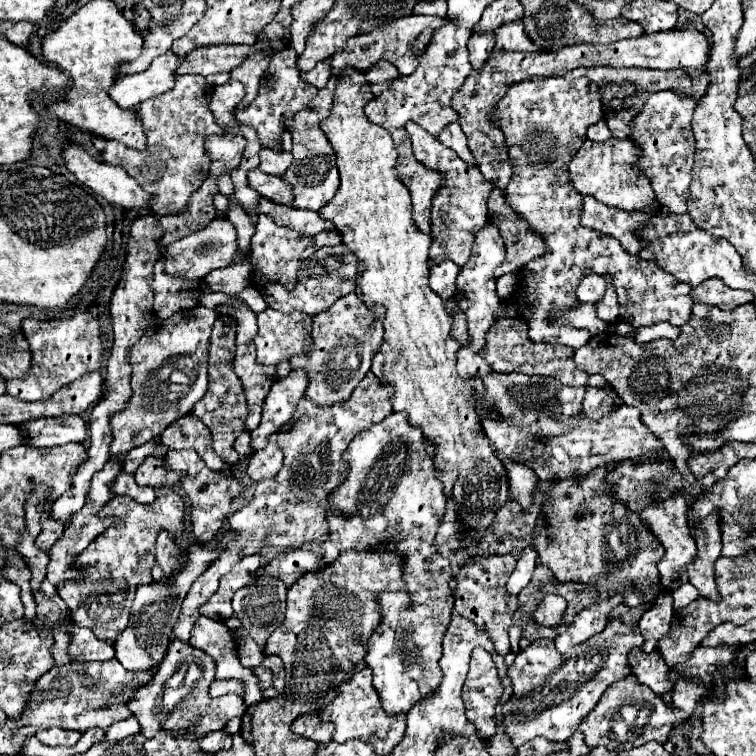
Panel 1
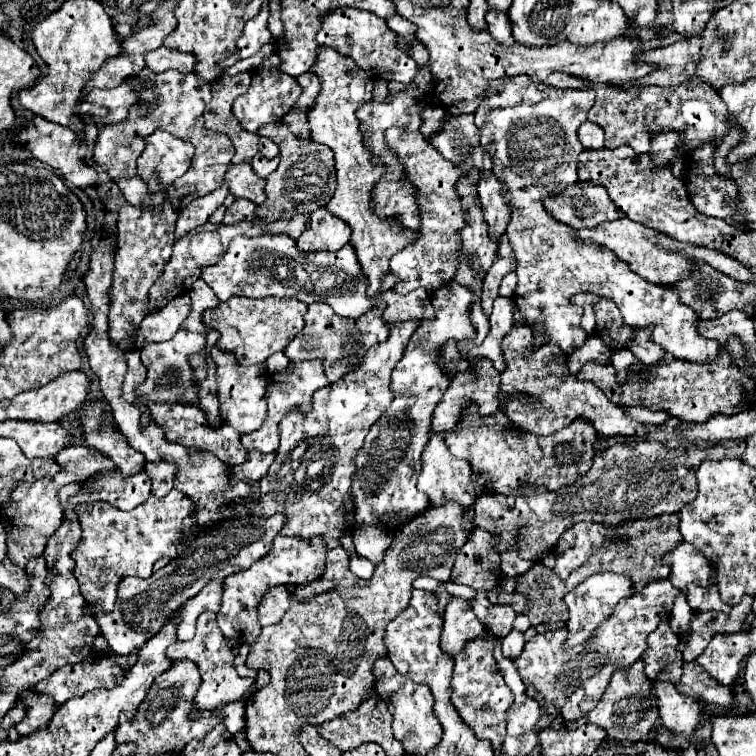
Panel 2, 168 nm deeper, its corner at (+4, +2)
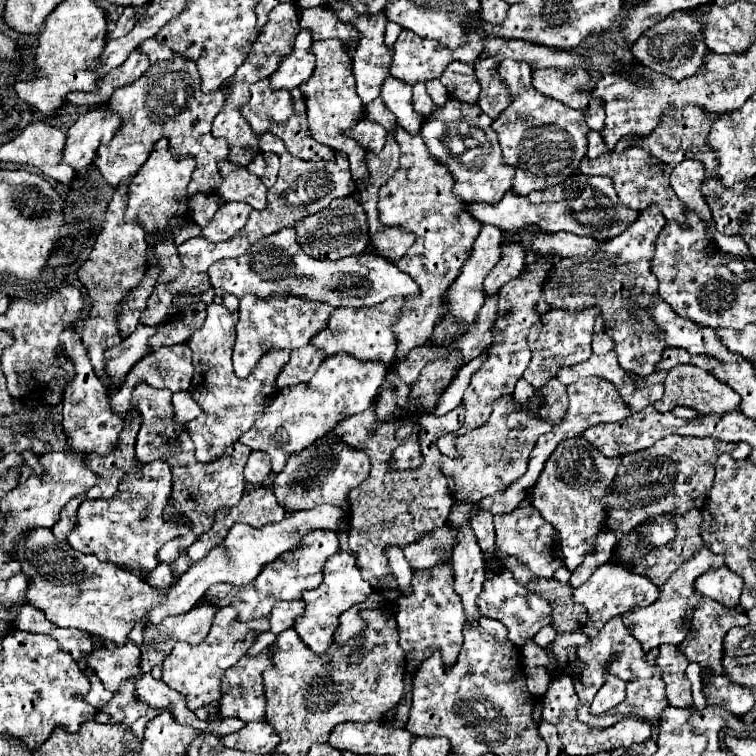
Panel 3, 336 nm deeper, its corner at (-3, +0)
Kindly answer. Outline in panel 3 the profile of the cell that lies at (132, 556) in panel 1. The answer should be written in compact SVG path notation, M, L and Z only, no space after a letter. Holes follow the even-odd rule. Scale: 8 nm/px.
M167 462L139 464L139 474L125 476L119 490L109 500L85 500L77 510L77 524L67 536L73 550L83 554L95 554L99 560L107 560L125 568L133 568L135 574L147 576L159 564L157 552L161 546L177 536L189 534L191 524L183 522L183 514L175 512L171 520L165 520L165 508L171 502L171 468Z

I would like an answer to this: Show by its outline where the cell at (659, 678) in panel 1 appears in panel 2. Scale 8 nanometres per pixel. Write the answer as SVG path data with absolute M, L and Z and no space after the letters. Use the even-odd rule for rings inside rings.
M654 682L652 694L658 700L662 724L674 734L692 738L692 732L702 726L698 700L686 698L676 690L676 686L668 682Z

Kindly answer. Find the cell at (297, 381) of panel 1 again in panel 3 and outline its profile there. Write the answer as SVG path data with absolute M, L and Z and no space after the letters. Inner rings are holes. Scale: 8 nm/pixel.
M345 352L327 356L321 362L319 372L315 372L309 382L279 390L273 402L267 406L263 420L259 420L255 428L245 432L241 436L241 442L247 444L251 450L267 452L273 464L273 472L279 472L283 470L289 454L307 448L319 436L331 432L335 424L339 424L339 420L371 408L385 374L387 364L383 362L361 362Z

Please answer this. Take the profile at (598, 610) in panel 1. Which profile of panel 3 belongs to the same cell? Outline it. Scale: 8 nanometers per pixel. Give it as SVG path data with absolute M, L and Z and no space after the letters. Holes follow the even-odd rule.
M615 564L599 566L583 586L573 590L575 604L581 604L587 608L587 616L589 616L589 622L593 628L603 628L603 624L607 620L611 620L613 616L619 616L635 606L651 604L655 600L655 596L659 596L659 588L655 584L651 584L651 580L647 580L647 576L627 572L627 570L623 570L623 566L615 566Z

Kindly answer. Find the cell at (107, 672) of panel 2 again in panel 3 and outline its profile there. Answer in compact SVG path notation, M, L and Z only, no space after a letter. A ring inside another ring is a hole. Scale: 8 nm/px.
M83 670L83 674L89 678L89 682L91 682L91 690L87 692L87 694L81 694L81 696L75 696L75 698L79 698L79 700L85 700L87 704L91 704L91 706L95 706L97 710L99 708L103 708L103 704L107 704L109 700L111 700L111 696L113 696L113 692L109 692L109 690L105 690L103 688L103 684L101 684L101 680L95 676L95 672L93 670Z

